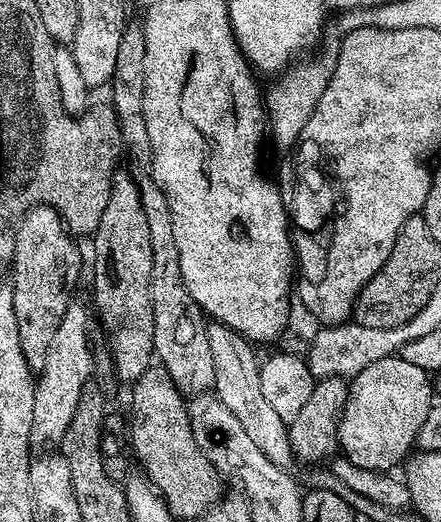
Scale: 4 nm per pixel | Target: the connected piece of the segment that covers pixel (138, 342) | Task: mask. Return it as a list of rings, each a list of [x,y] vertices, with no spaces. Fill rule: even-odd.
[[[115,178],[100,225],[94,230],[94,255],[98,258],[98,268],[94,271],[94,299],[98,302],[96,313],[102,317],[106,329],[106,339],[110,342],[110,355],[114,358],[114,371],[118,379],[126,385],[132,385],[155,362],[154,354],[154,318],[152,317],[152,233],[148,233],[148,217],[144,217],[144,205],[140,201],[137,182],[132,178]]]

